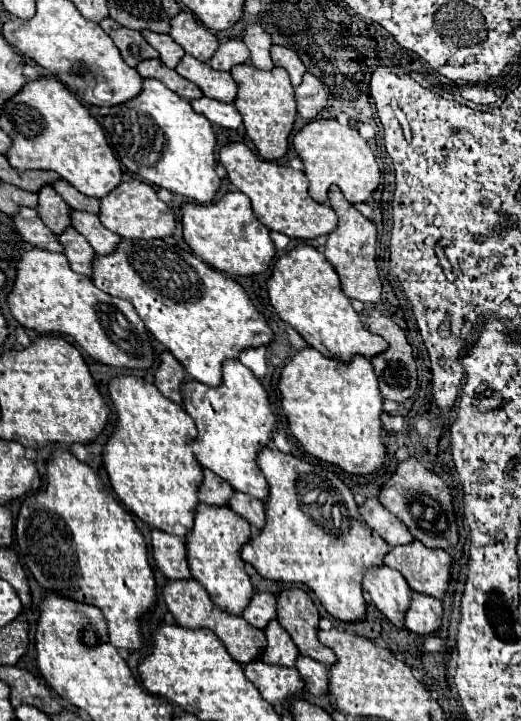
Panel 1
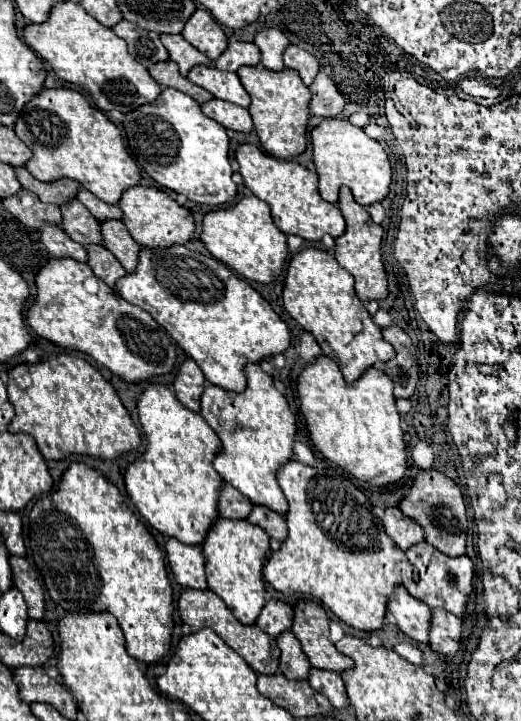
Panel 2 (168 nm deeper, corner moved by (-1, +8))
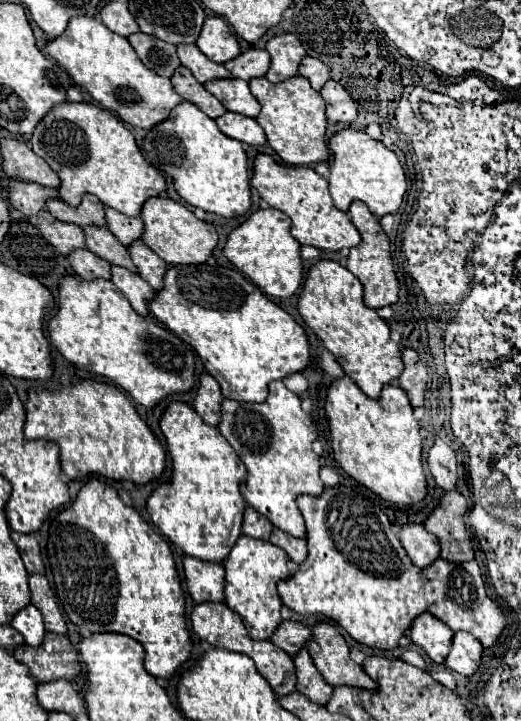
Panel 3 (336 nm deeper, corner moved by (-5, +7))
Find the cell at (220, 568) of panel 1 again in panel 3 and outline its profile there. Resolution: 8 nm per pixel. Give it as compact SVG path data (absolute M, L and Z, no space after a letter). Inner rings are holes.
M239 536L229 558L223 562L227 580L225 604L243 618L243 622L249 626L249 636L253 640L269 640L281 624L283 602L277 594L277 584L291 576L287 562L289 556L281 548L249 536Z

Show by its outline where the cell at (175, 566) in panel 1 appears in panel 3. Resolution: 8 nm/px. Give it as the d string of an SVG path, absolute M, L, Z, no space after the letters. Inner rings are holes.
M185 556L183 560L187 590L195 604L201 602L223 602L225 600L225 570L221 564L205 562L199 558Z

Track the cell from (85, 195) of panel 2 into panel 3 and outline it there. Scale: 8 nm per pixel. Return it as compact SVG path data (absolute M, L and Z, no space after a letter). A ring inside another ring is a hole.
M105 208L109 230L119 238L123 246L131 246L133 242L141 240L143 236L143 220L141 218L129 218L113 208Z

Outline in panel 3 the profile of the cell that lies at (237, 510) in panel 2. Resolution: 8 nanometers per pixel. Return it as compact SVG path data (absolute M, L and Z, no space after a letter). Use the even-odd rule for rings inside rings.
M249 506L243 516L243 534L257 540L269 540L271 532L273 532L273 524L263 514L259 514Z

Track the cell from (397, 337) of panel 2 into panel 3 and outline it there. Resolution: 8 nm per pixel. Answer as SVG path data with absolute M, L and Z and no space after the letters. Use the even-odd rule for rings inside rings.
M411 348L403 350L403 362L405 362L405 370L399 378L399 386L409 394L409 400L415 408L423 406L425 386L427 386L425 364L419 360L417 352L411 350Z

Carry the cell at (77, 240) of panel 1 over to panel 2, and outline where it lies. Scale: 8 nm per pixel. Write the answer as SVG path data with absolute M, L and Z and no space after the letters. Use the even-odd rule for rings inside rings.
M89 243L87 247L87 265L93 269L95 277L105 281L109 287L115 285L117 277L123 277L127 271L121 267L121 263L113 257L111 251L107 251L103 245Z

